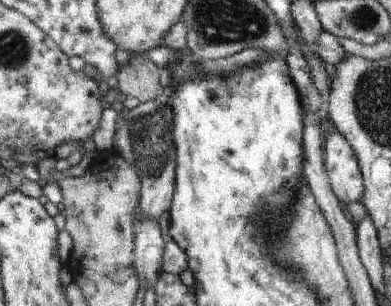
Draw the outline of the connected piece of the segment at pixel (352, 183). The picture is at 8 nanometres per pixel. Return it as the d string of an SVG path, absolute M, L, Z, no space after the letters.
M334 128L325 130L324 139L324 168L335 197L344 204L361 202L365 186L355 152Z

